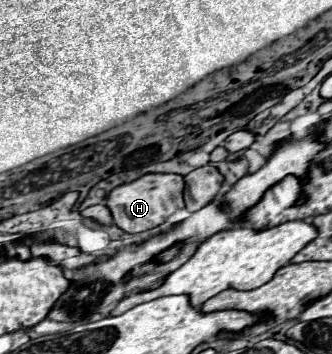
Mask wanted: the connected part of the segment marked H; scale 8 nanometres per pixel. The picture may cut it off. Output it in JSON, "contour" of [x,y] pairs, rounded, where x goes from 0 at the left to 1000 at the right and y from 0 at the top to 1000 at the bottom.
{"contour":[[[437,492],[407,514],[352,525],[322,554],[322,582],[340,605],[346,638],[358,638],[370,655],[389,655],[389,661],[437,655],[437,650],[473,644],[521,599],[533,599],[557,582],[551,531],[557,531],[557,508],[539,492]]]}

